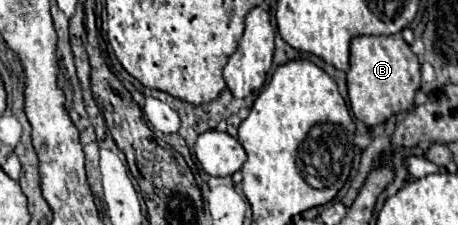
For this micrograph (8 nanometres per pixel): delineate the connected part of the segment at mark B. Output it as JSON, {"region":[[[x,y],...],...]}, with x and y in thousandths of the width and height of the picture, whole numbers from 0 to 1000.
{"region":[[[876,151],[858,160],[779,160],[766,178],[766,302],[758,320],[758,391],[766,489],[779,533],[801,560],[836,551],[849,516],[897,498],[906,409],[919,382],[919,302],[897,204]]]}

